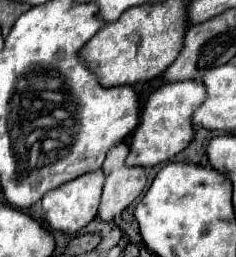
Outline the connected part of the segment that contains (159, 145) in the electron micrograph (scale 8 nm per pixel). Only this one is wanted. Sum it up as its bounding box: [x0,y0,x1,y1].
[127,80,205,166]

